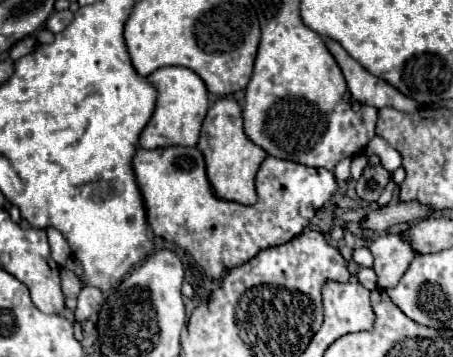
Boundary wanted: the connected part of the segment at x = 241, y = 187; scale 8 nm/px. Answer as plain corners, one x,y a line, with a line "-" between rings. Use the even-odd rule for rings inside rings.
217,99
217,105
213,103
209,107
207,117
203,119
201,125
201,137
197,149
203,153
209,185
219,199
235,201
241,205
253,205
257,201
255,173
261,161
267,157
267,153
261,147
257,147
253,141
249,141
249,137
245,135
241,107
237,105
235,99

